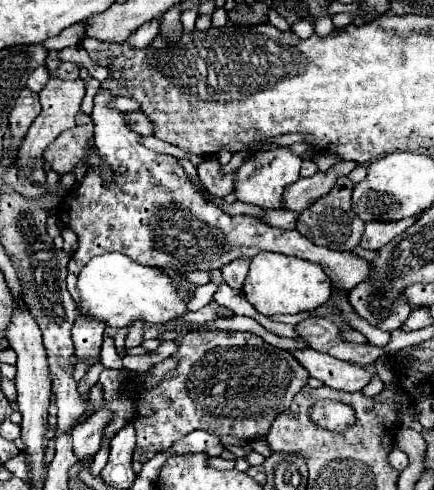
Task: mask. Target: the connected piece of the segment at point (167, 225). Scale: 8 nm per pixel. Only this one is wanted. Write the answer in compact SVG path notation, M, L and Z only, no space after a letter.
M100 88L94 96L94 108L92 108L92 122L94 122L94 140L96 140L96 148L98 154L112 166L116 178L112 186L106 186L100 180L100 172L98 170L90 170L86 172L86 176L82 178L80 186L74 192L68 192L58 208L58 216L60 222L68 228L72 228L78 236L78 248L72 254L70 262L68 262L68 270L78 274L86 262L92 256L98 254L106 254L106 252L122 252L126 254L130 260L140 262L144 266L154 266L154 268L170 268L176 272L186 272L186 270L212 270L212 268L222 268L224 264L246 256L252 258L262 250L270 250L270 252L280 252L280 254L288 254L288 256L298 256L302 260L308 262L316 262L324 268L324 272L328 274L328 278L332 280L334 288L338 290L352 290L354 286L358 286L358 282L366 282L372 274L372 264L360 256L356 256L354 252L336 252L330 248L322 248L316 246L314 242L306 240L300 232L296 230L282 230L282 228L274 228L270 224L260 222L258 218L250 218L250 216L230 216L224 214L220 208L216 208L212 202L208 202L202 194L196 192L192 180L184 174L184 170L180 168L180 164L176 162L174 156L166 156L166 154L158 154L154 150L148 150L142 146L142 136L132 132L126 114L112 108L110 102L116 96L110 90Z

